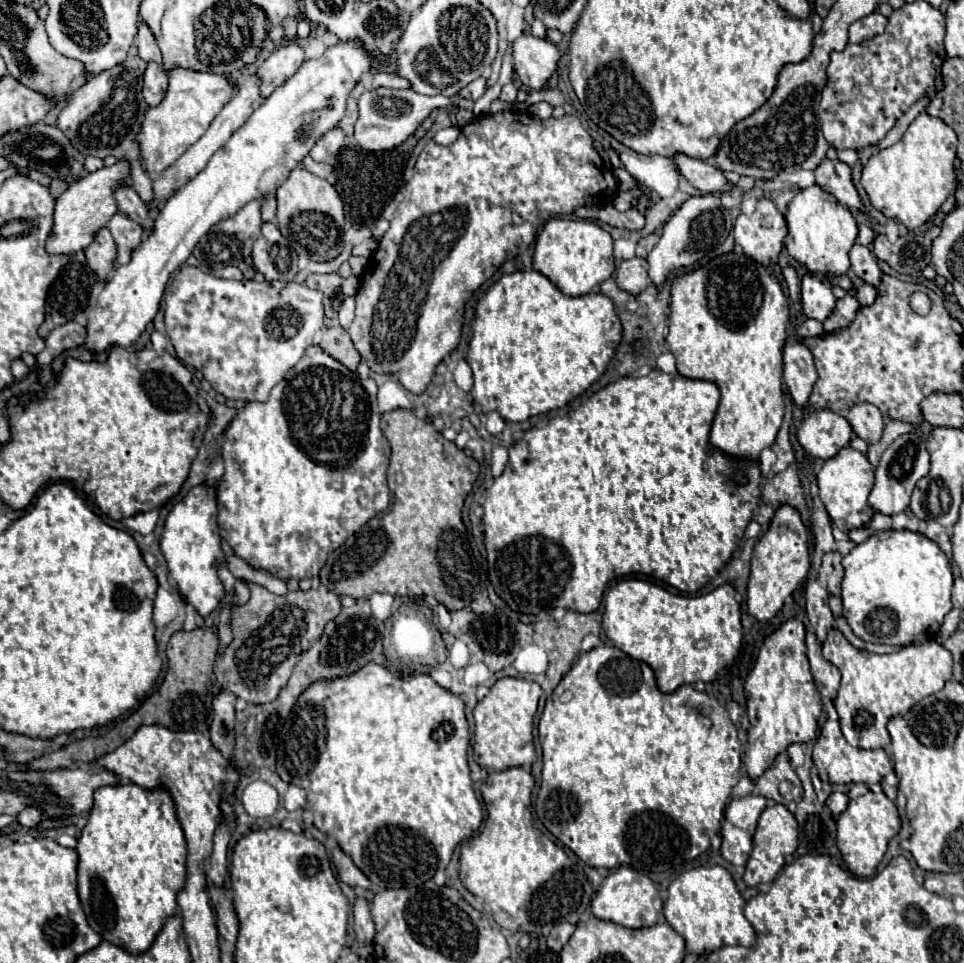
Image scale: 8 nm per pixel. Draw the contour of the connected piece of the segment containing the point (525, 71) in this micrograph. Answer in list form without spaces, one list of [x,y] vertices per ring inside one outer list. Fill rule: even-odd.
[[[522,32],[512,42],[514,70],[528,90],[542,90],[558,66],[558,48],[542,38]]]

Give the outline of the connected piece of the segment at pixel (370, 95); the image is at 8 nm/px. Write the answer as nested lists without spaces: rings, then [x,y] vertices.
[[[378,88],[378,90],[368,90],[362,94],[358,100],[358,110],[360,116],[356,120],[356,130],[354,138],[356,142],[370,152],[382,152],[382,150],[392,150],[400,146],[408,136],[416,132],[416,128],[424,122],[424,118],[434,110],[434,108],[452,108],[452,106],[473,109],[474,101],[462,98],[458,95],[446,96],[422,96],[414,90],[396,90],[396,88]]]

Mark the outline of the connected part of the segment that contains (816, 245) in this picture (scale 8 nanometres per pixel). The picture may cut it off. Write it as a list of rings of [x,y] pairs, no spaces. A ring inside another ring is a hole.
[[[818,184],[800,190],[788,204],[786,222],[788,222],[788,236],[786,236],[788,254],[800,264],[804,264],[812,274],[834,276],[846,274],[850,270],[848,252],[858,236],[858,226],[850,210],[838,204],[834,194],[822,190]]]

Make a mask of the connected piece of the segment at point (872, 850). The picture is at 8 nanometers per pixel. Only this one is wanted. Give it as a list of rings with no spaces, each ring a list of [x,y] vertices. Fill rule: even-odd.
[[[869,790],[848,802],[848,808],[838,816],[836,824],[836,844],[848,870],[856,876],[872,876],[876,874],[876,866],[880,864],[890,838],[900,830],[900,816],[896,804],[888,800],[883,792],[874,793]]]

